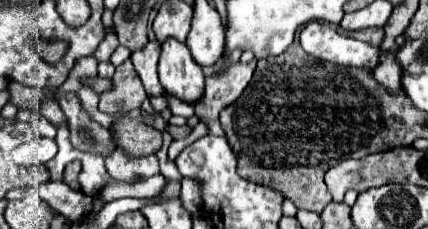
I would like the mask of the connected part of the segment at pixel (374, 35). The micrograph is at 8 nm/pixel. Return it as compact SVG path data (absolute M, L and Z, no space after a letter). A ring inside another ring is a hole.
M336 27L338 33L346 33L354 39L362 39L374 47L378 47L382 41L384 41L384 29L378 29L378 27L370 27L370 29L362 29L362 31L342 31L340 27Z

